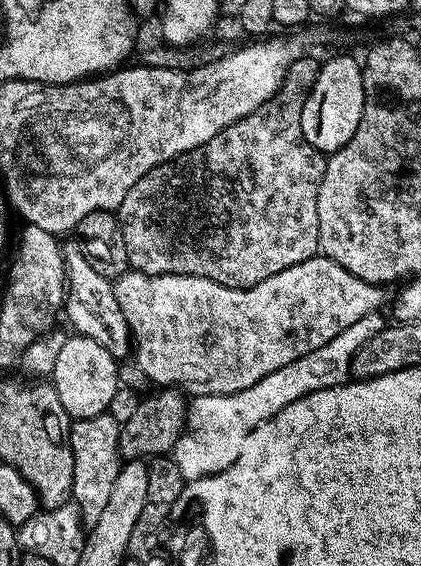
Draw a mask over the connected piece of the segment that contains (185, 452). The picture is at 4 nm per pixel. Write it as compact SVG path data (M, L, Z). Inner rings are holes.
M380 313L363 316L363 320L351 324L351 328L335 336L335 340L331 340L326 346L321 346L313 354L263 376L259 384L251 384L251 388L243 392L194 397L187 406L184 430L171 451L172 460L179 464L179 472L183 472L186 483L210 478L212 474L231 468L231 464L235 464L239 456L243 440L247 440L247 436L251 436L251 432L259 428L259 424L287 408L287 404L321 390L324 386L342 385L343 379L349 374L349 364L357 349L367 340L371 340L371 336L386 329L387 322L381 317Z

